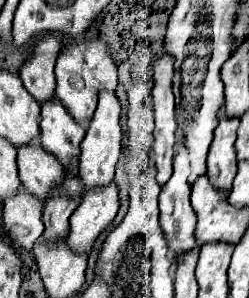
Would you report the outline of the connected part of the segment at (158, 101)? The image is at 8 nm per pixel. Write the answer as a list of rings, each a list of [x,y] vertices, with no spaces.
[[[162,47],[162,55],[154,63],[154,87],[152,89],[152,104],[155,127],[154,142],[150,151],[152,161],[156,163],[160,185],[168,181],[172,175],[172,157],[176,143],[176,103],[172,93],[172,77],[174,77],[174,57]]]

